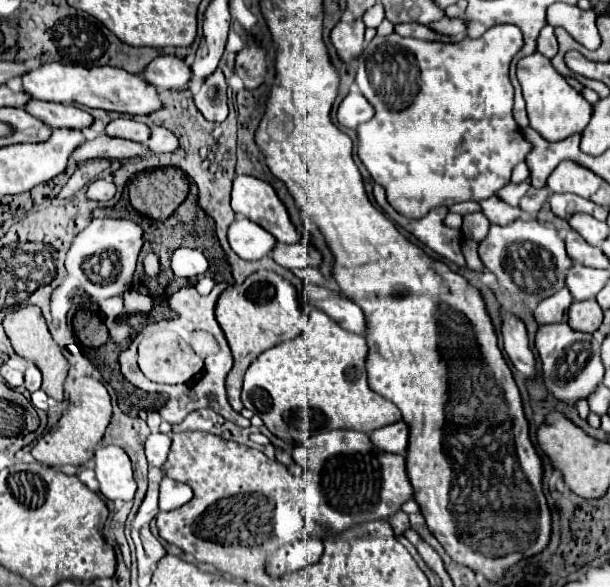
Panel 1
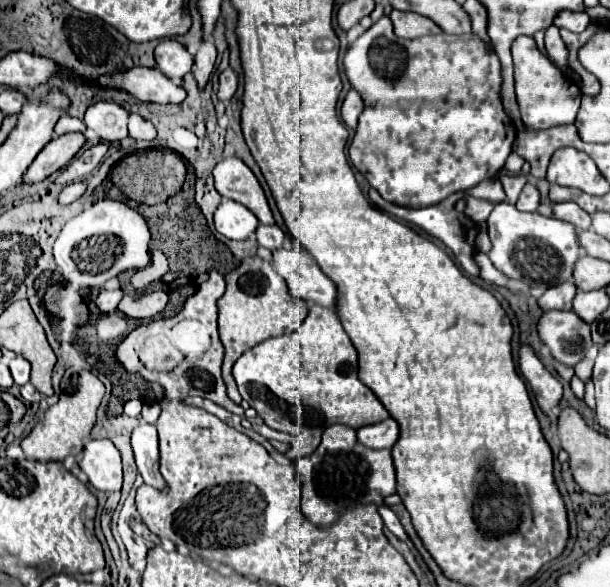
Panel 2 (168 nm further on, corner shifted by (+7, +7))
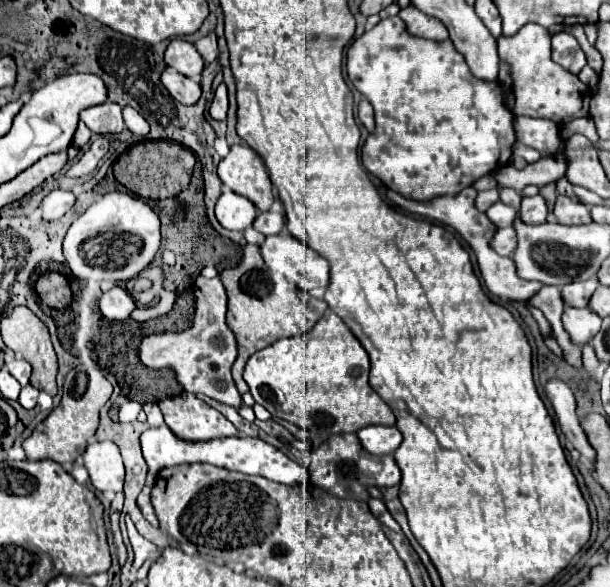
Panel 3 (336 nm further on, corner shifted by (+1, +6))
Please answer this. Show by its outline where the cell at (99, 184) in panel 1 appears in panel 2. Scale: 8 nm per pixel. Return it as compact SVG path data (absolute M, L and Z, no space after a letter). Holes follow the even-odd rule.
M75 182L75 184L69 184L63 188L63 192L59 194L59 202L61 204L71 204L73 200L77 200L79 196L83 196L85 192L85 184L83 182Z

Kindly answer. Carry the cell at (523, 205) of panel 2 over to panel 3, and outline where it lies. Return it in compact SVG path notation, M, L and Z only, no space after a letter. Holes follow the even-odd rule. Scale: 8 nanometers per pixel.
M541 195L525 197L521 203L521 219L525 223L543 223L547 219L547 205Z

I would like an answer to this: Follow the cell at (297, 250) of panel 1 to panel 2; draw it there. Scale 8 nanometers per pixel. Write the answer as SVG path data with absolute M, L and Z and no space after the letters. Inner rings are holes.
M261 224L261 226L255 230L255 234L257 234L257 242L259 242L261 246L265 246L265 248L269 248L269 250L283 248L283 230L281 230L277 224L273 224L273 226Z

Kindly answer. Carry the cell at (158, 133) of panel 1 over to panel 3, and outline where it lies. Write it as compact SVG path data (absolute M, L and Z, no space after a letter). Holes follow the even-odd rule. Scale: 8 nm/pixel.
M125 107L125 109L123 109L123 117L125 117L125 125L127 125L127 129L129 129L133 135L145 137L145 135L149 133L149 123L147 123L145 117L141 117L135 109Z

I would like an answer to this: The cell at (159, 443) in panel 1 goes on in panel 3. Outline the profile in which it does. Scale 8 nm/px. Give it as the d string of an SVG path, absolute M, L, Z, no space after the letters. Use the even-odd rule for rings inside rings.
M161 425L161 427L151 427L141 435L141 449L151 475L157 475L161 469L173 467L177 463L201 462L221 469L229 469L229 471L247 473L247 475L263 475L271 481L279 481L285 485L306 485L310 478L307 468L301 467L297 461L293 461L273 445L267 445L265 441L253 437L223 437L223 439L213 439L203 443L189 443L177 439L167 425Z

